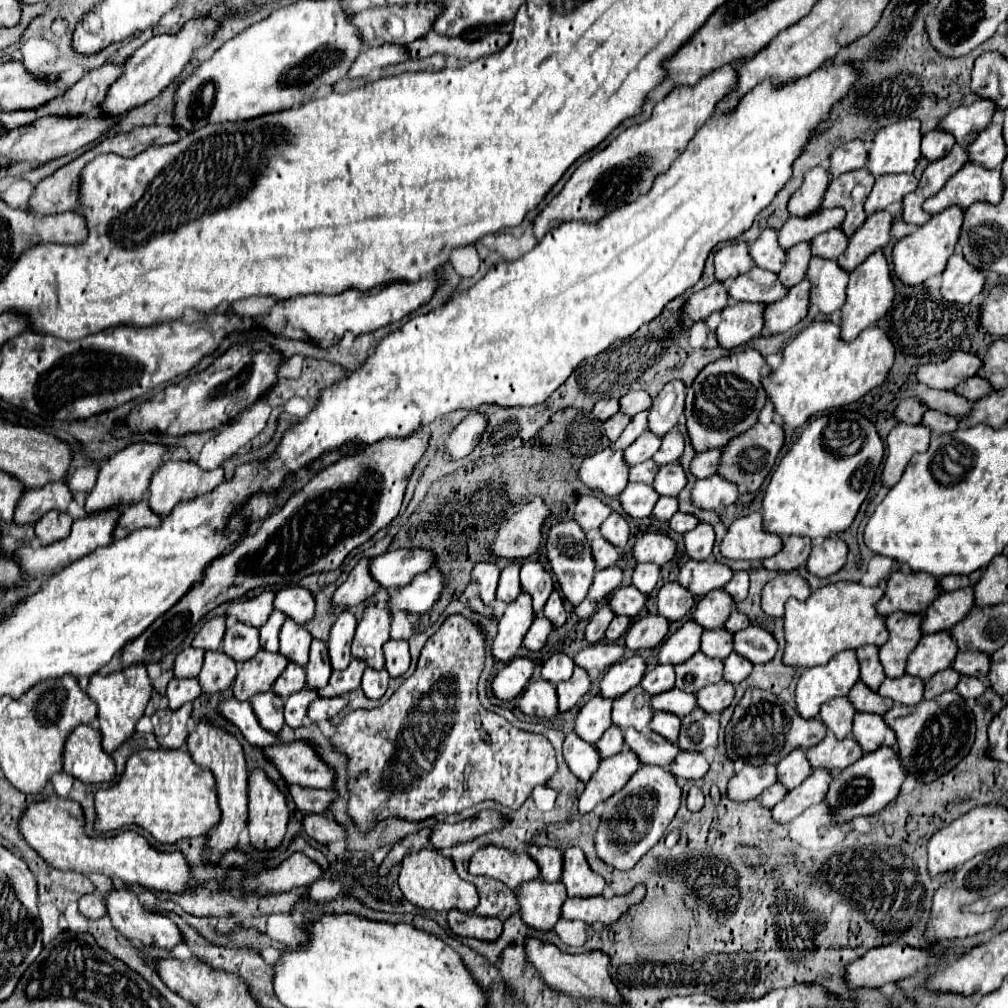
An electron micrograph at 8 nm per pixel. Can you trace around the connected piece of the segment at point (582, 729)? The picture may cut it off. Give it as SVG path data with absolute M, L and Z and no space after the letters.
M599 695L585 703L575 721L577 735L587 743L597 743L603 731L611 727L611 707L613 699L599 699Z

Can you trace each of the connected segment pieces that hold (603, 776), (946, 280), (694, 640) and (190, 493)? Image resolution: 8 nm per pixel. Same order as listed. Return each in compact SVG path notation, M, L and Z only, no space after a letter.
M623 749L611 759L603 759L597 773L589 779L583 795L579 797L579 813L589 813L599 801L609 799L615 791L619 791L627 779L639 769L639 759L631 755L631 751Z
M955 253L951 255L945 271L943 271L943 283L941 283L941 295L947 301L955 303L971 303L973 297L983 289L985 275L981 271L975 271L963 255Z
M687 621L681 629L677 629L673 635L669 635L659 651L659 663L679 665L687 661L691 655L699 651L699 639L701 639L703 627L695 621Z
M171 459L165 461L151 479L149 505L157 515L167 517L177 503L207 495L223 481L225 473L221 467L205 471L193 461Z

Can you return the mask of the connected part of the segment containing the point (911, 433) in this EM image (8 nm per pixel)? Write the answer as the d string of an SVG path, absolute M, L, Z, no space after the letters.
M899 423L887 437L887 459L881 481L893 487L901 479L911 457L927 451L931 435L933 431L925 423L917 423L917 425Z

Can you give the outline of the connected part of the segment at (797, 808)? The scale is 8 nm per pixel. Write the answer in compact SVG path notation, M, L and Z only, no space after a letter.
M815 769L799 787L791 789L783 801L779 801L773 807L773 817L775 821L791 821L795 815L803 813L809 805L815 805L827 797L827 787L831 785L833 773Z

